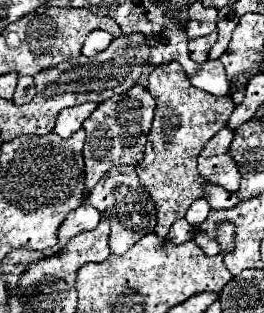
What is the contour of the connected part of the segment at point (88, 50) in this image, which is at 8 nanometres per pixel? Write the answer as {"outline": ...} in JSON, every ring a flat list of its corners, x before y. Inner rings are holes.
{"outline":[[95,29,93,33,89,33,89,37,87,37,85,45,83,45,83,55,93,57,93,55,105,51,111,41,113,41,113,37,111,37,109,33,105,33,105,31,101,31,101,29]]}

